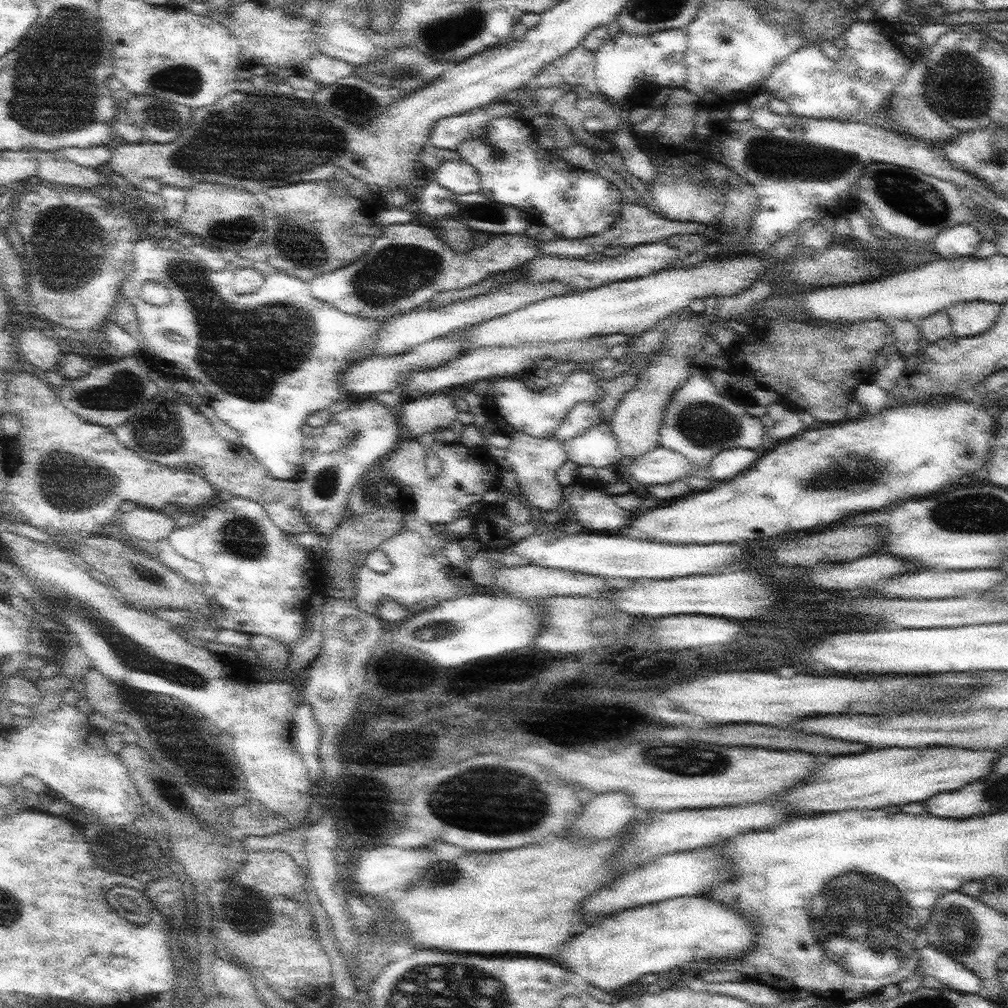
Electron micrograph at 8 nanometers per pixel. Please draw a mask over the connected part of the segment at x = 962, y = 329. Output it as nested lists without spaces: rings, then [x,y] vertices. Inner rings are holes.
[[[986,301],[956,303],[945,311],[951,320],[951,330],[956,336],[978,336],[990,330],[1002,310],[1002,304]]]

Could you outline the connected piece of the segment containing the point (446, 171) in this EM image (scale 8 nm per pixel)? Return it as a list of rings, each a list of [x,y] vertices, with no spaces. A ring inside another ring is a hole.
[[[462,159],[442,163],[436,170],[436,179],[456,195],[480,193],[480,175],[473,164]]]

